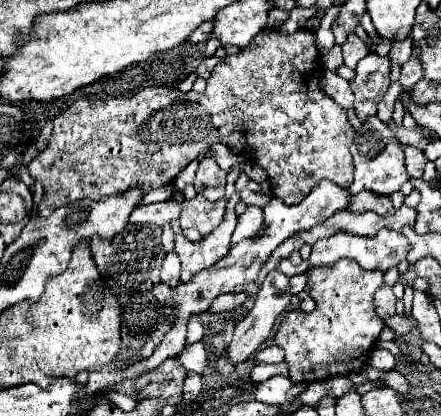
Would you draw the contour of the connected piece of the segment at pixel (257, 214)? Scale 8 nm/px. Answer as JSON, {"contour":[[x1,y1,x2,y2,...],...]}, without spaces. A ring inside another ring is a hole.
{"contour":[[249,204,249,206,247,206,247,210,239,216,237,228,235,228,233,238,231,238,231,240,233,240,233,244,237,244,237,242,239,242,239,240,243,240,243,238,251,238,251,236,259,230,261,222,263,222,263,210,261,210,259,206]]}

